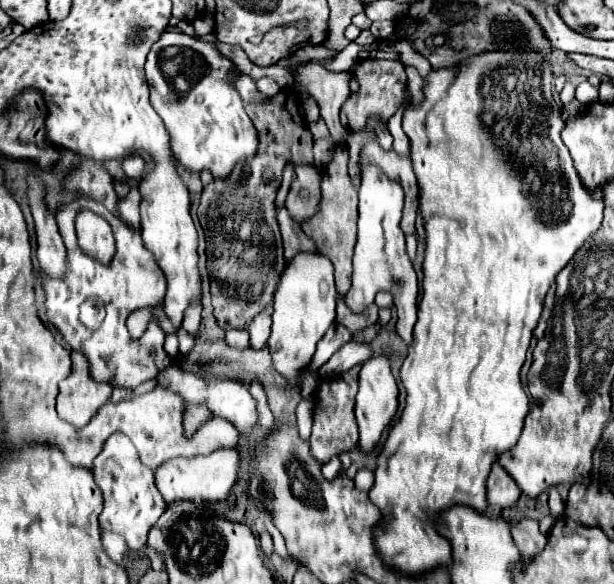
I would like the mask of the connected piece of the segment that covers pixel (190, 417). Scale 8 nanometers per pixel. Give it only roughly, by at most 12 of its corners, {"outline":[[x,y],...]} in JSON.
{"outline":[[188,406],[184,422],[186,432],[194,432],[202,420],[212,414],[202,406]]}

